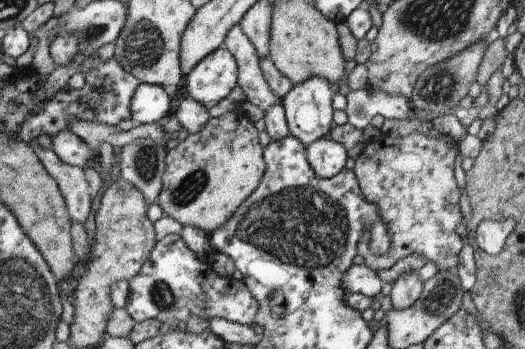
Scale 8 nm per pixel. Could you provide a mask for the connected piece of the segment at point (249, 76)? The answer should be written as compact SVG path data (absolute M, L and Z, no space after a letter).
M234 24L226 32L222 46L232 54L238 66L236 85L242 90L247 106L256 107L261 115L270 106L281 104L281 101L270 92L258 66L255 48L244 36L239 24Z

